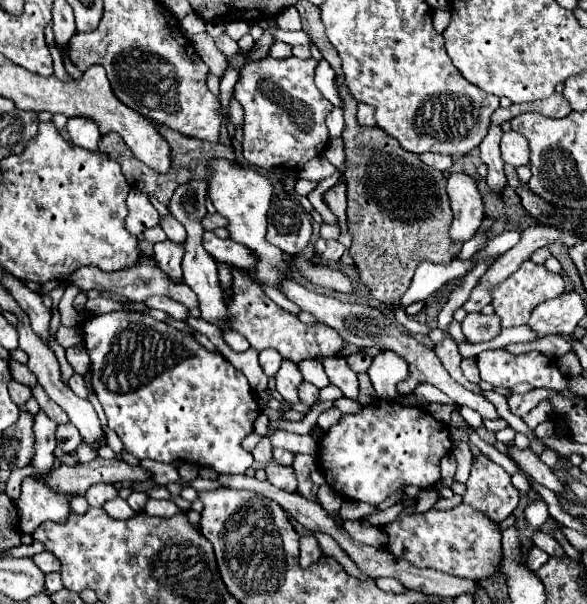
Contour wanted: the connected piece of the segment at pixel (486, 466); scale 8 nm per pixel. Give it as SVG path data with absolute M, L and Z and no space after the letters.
M485 454L473 458L467 488L463 500L473 502L477 510L495 522L503 522L519 504L519 492L513 488L511 476Z

